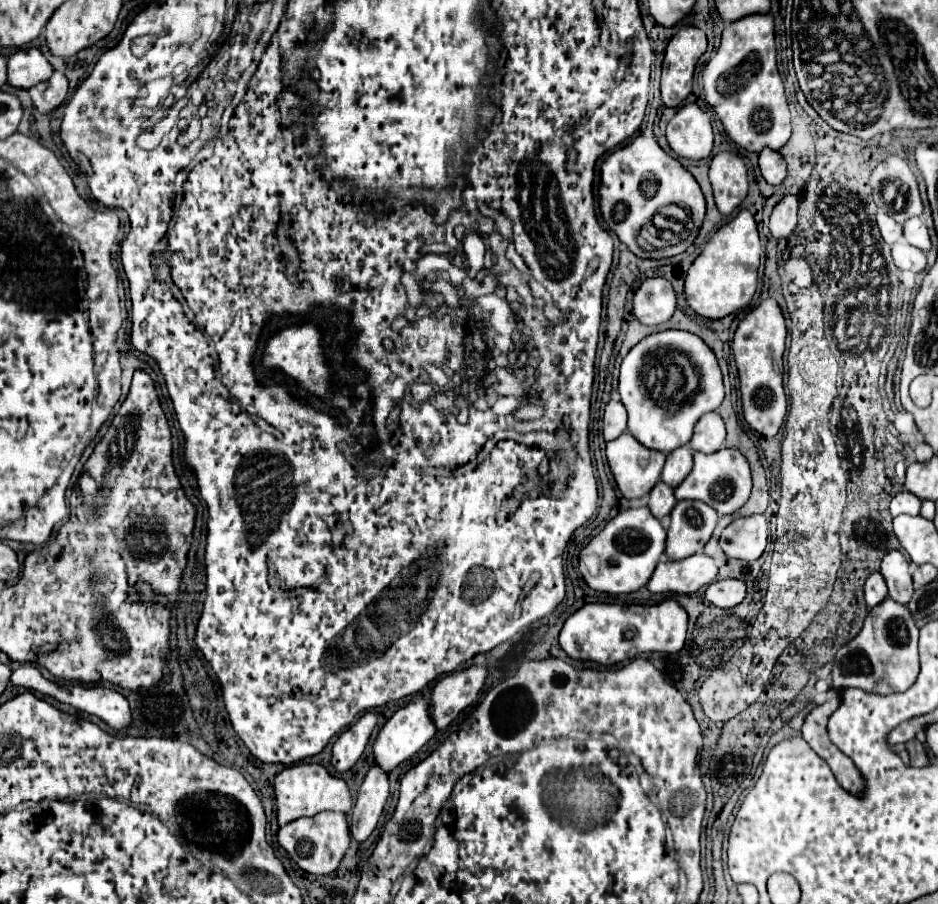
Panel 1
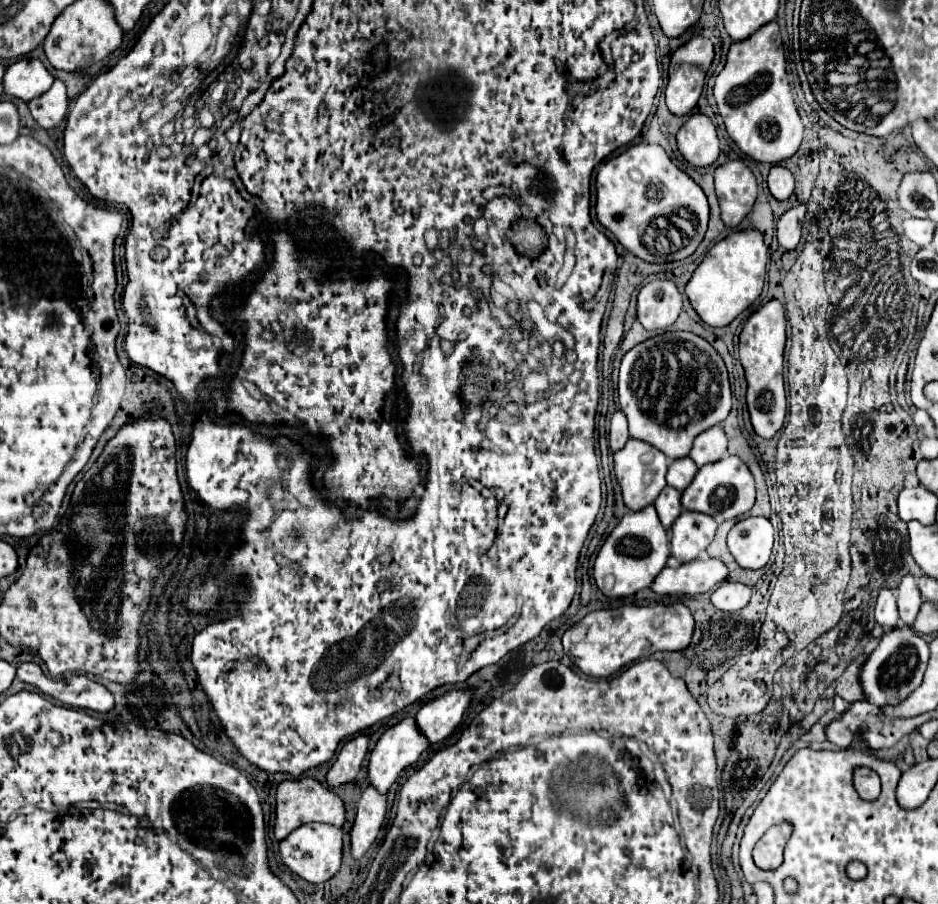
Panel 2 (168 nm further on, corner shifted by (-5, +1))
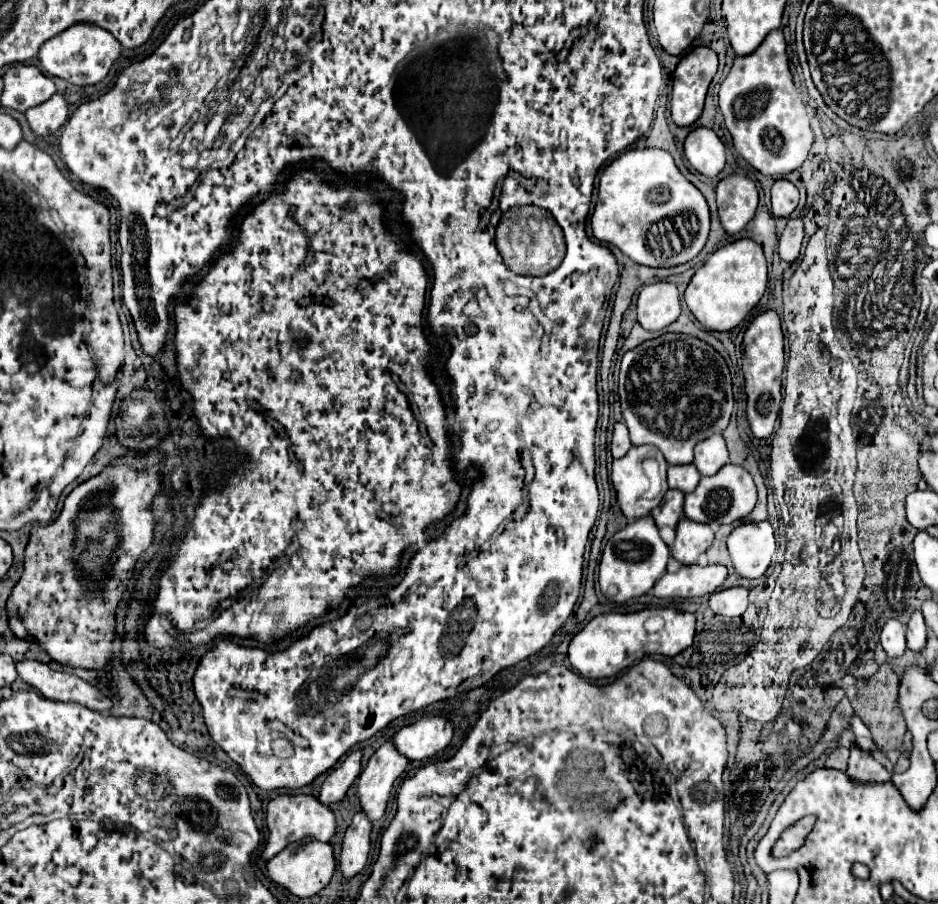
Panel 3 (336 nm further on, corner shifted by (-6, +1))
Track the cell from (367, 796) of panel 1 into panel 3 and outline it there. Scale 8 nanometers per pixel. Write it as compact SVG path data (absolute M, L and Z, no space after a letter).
M358 811L350 827L346 829L342 841L340 871L344 877L354 877L366 865L370 851L370 833L372 833L372 821L368 821L368 815L364 811Z

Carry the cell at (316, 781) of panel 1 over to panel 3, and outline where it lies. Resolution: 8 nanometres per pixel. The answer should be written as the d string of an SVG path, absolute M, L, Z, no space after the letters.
M276 795L268 803L266 821L268 821L268 841L266 841L266 847L262 851L264 859L274 857L288 843L300 841L304 837L314 837L318 841L330 841L330 837L336 831L334 813L330 811L328 805L320 803L320 799L316 799L314 795Z

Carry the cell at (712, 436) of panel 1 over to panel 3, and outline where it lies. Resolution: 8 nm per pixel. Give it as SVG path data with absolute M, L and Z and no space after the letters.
M712 435L708 441L700 441L694 449L694 465L700 475L714 475L728 463L728 449L722 435Z

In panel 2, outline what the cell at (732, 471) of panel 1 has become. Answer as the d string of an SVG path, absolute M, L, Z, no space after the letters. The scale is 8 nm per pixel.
M727 455L725 459L699 469L699 473L691 481L691 485L683 491L681 503L683 503L683 509L687 509L687 511L711 515L715 521L723 523L727 519L735 519L743 513L747 513L753 507L755 481L751 477L751 471L747 469L747 465L739 457Z

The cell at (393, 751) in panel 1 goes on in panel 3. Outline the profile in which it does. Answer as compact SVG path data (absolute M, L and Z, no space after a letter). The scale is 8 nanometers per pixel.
M392 739L386 741L366 763L364 771L358 777L358 795L362 809L372 821L384 815L394 781L406 771L408 765L408 757L396 751Z

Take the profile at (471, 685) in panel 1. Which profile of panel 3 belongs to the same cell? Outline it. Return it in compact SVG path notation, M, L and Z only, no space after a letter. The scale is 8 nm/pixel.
M422 717L412 725L402 727L394 735L394 745L412 761L420 761L442 751L454 735L454 725L448 717Z

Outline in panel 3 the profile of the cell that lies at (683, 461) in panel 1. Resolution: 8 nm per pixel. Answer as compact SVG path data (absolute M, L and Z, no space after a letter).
M692 463L668 467L668 485L672 489L680 489L682 493L690 493L692 489L696 489L698 481L700 481L700 473Z

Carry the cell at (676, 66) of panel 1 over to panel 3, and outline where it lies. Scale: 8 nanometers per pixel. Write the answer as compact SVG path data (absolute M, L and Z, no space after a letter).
M698 45L682 55L674 69L672 83L672 121L680 127L692 125L704 107L708 85L718 69L718 57L710 47Z

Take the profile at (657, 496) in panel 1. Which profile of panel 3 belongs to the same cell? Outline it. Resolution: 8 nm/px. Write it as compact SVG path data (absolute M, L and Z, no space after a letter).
M668 489L660 505L652 509L650 515L654 517L658 527L664 527L664 525L676 527L676 523L682 517L682 505L684 505L684 493L680 493L678 489Z

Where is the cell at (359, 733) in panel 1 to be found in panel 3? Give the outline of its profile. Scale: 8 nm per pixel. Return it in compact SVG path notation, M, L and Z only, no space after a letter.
M356 749L352 753L346 755L344 763L340 763L336 769L332 769L320 789L320 795L318 799L324 803L324 805L330 805L334 801L340 801L344 799L346 791L350 789L350 785L356 781L356 777L360 775L362 771L362 751Z

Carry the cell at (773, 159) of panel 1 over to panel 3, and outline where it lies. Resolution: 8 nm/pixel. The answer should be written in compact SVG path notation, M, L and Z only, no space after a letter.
M776 179L772 185L772 213L790 215L798 205L798 189L788 179Z

